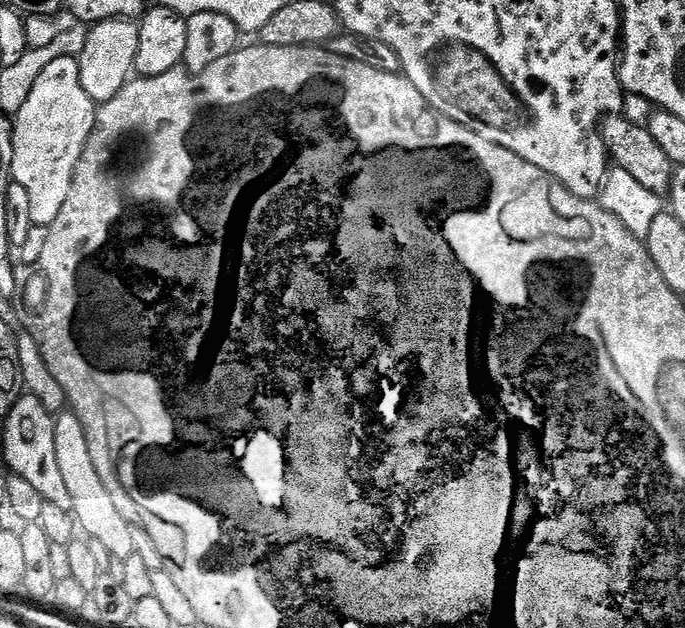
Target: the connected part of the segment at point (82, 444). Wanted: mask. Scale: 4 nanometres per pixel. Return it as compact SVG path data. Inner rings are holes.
M71 410L60 412L55 417L55 421L54 450L58 450L58 466L62 469L62 478L66 481L66 488L70 490L72 512L79 527L83 531L85 528L89 532L87 535L100 548L102 546L110 555L117 556L117 561L126 561L138 552L137 533L132 524L126 522L126 518L122 518L120 511L115 508L106 486L102 486L102 478L98 478L98 470L94 470L94 458L90 458L90 446L86 442L86 430L82 422Z

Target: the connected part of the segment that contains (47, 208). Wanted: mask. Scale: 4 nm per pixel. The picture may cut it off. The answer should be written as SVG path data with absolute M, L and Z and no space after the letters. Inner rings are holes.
M74 57L57 58L43 70L30 96L17 110L12 121L14 130L14 183L26 190L30 198L30 218L33 225L47 226L58 218L74 170L82 158L82 150L96 125L98 105L82 90L80 61Z

